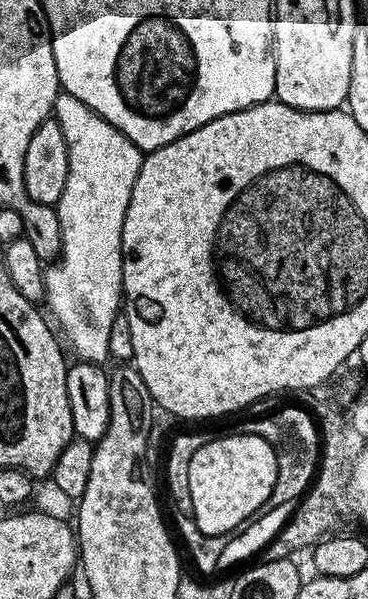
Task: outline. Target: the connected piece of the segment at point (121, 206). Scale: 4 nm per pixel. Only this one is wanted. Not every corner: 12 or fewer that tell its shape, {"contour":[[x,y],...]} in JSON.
{"contour":[[59,93],[62,254],[45,306],[84,363],[110,359],[122,230],[144,158]]}

